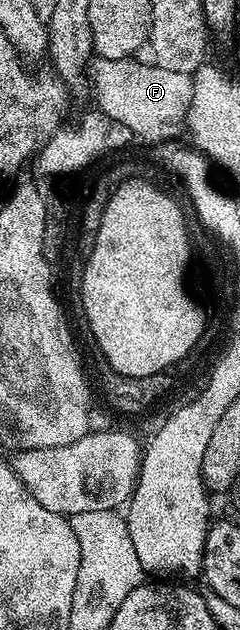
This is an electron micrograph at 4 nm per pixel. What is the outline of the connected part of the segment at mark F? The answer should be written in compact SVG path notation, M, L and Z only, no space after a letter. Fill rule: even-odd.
M91 55L85 73L92 77L97 111L130 128L135 137L157 144L173 141L185 131L188 104L191 103L193 75L160 68L138 58L109 60Z

